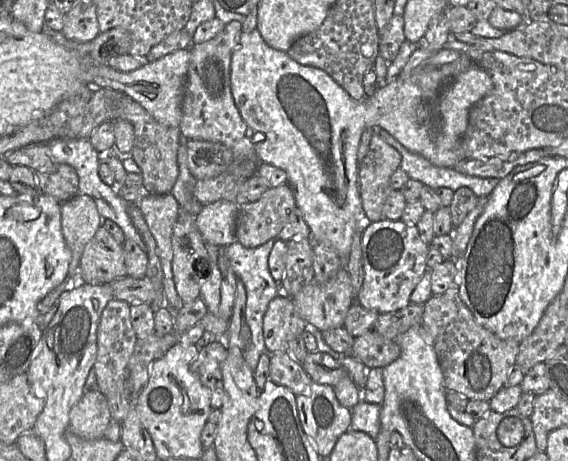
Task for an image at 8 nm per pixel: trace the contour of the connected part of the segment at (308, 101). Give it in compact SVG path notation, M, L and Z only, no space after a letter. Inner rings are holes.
M258 29L242 32L231 56L230 82L235 105L249 128L259 163L271 164L287 173L287 184L293 192L297 208L310 228L311 241L332 247L339 256L341 267L345 269L358 222L365 214L359 192L357 161L364 130L380 127L407 150L422 156L433 165L453 168L461 161L459 141L467 128L470 109L493 90L493 81L485 70L474 63L465 67L443 88L438 97L439 131L433 136L429 113L431 104L418 86L418 73L409 80L396 77L377 88L371 96L356 101L322 69L301 65L287 52L268 46Z

